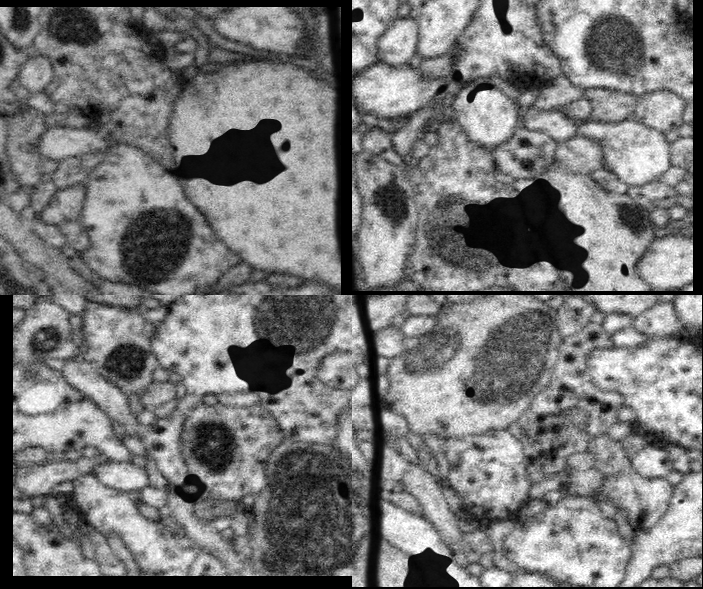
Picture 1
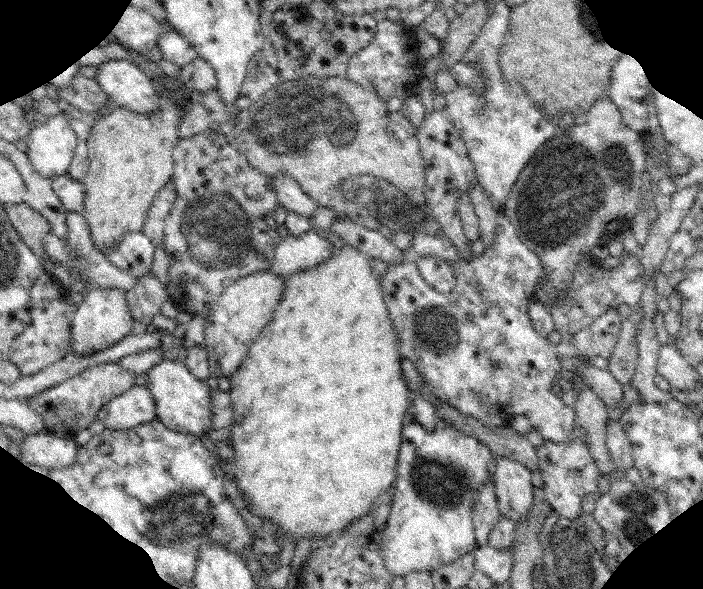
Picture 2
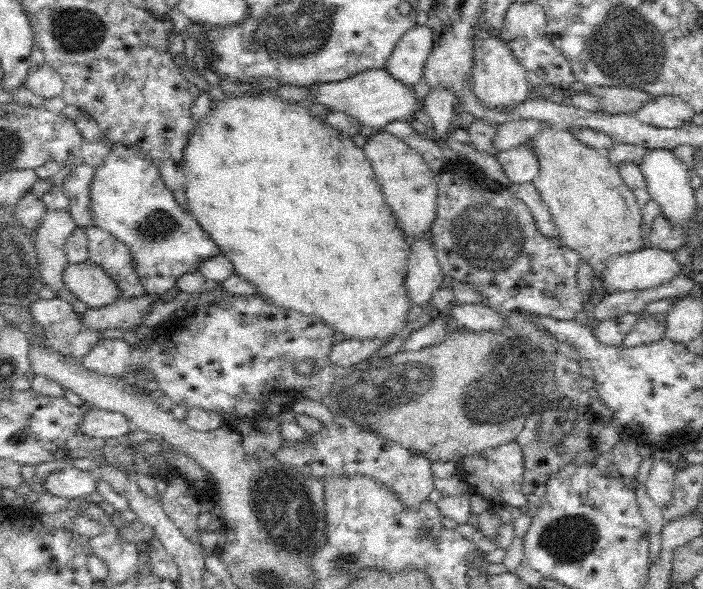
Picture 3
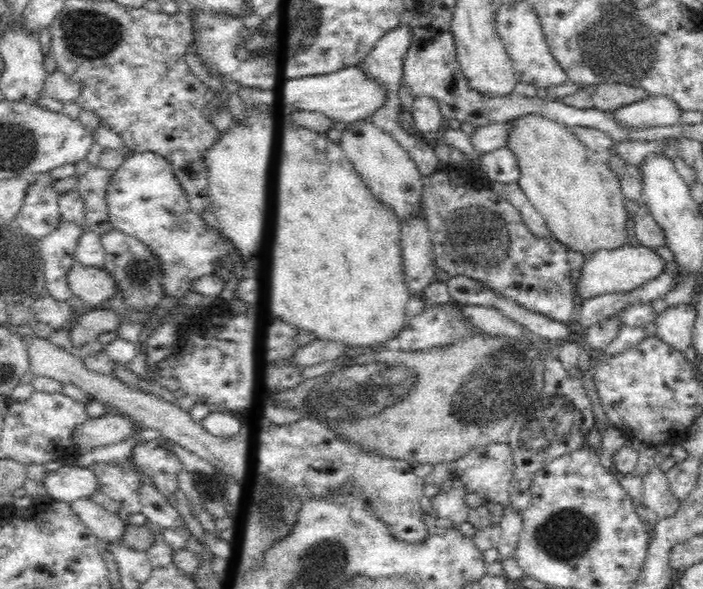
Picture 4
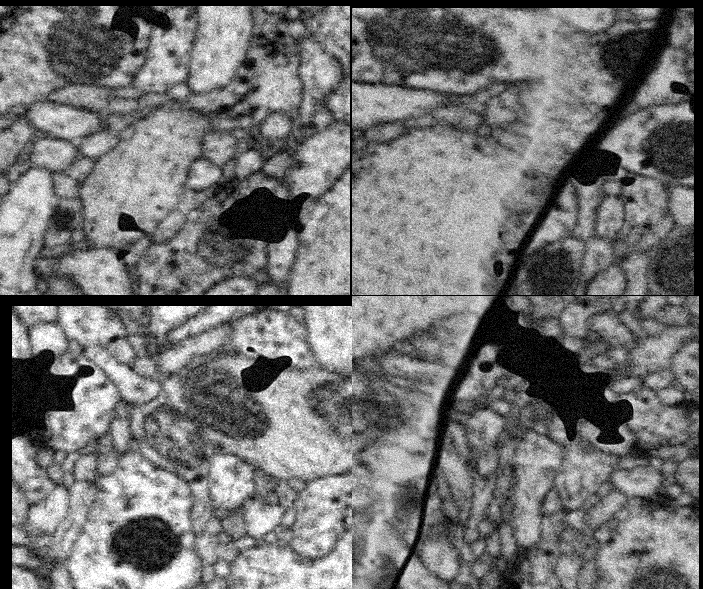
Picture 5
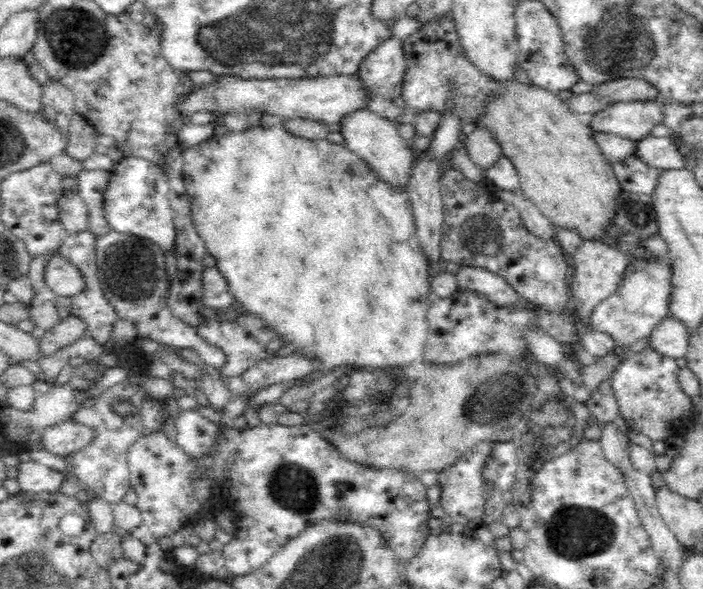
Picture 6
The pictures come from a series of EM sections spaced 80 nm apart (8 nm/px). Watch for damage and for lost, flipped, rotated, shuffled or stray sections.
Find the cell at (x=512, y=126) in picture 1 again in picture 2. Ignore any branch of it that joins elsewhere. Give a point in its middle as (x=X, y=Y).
(x=102, y=317)

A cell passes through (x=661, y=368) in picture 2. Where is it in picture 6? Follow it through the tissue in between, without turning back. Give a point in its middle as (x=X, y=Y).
(x=33, y=477)

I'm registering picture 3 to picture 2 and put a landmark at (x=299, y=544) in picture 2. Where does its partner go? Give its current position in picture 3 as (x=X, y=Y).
(x=202, y=88)

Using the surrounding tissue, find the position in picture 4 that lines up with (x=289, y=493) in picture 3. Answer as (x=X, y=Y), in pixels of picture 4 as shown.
(x=268, y=490)

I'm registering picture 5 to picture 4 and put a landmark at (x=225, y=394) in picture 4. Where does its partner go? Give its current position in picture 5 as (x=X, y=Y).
(x=476, y=389)

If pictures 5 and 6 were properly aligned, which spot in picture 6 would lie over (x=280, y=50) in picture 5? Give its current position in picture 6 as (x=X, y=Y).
(x=430, y=45)

